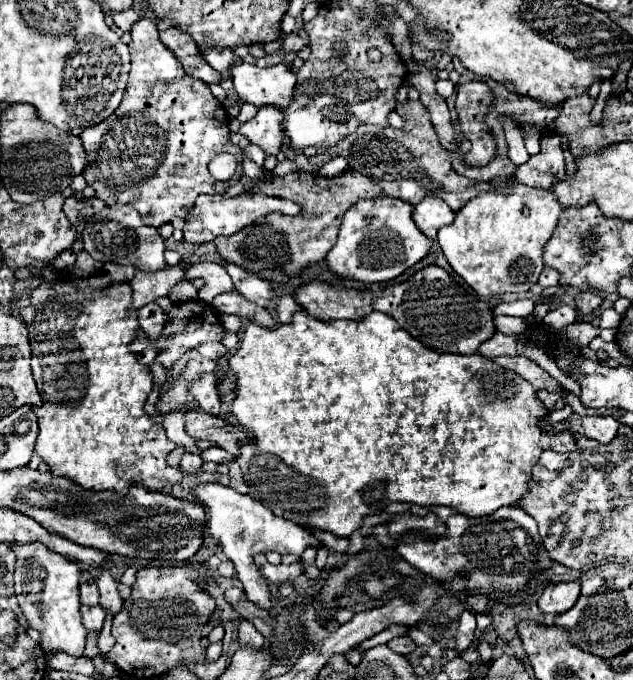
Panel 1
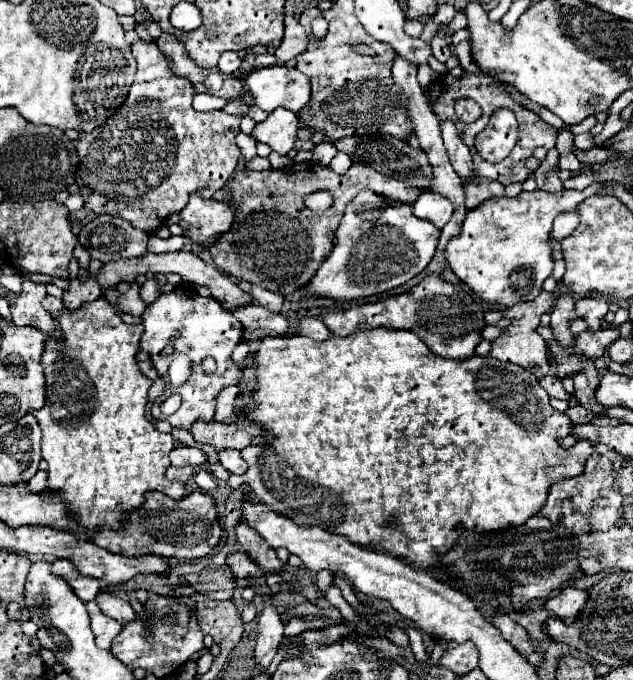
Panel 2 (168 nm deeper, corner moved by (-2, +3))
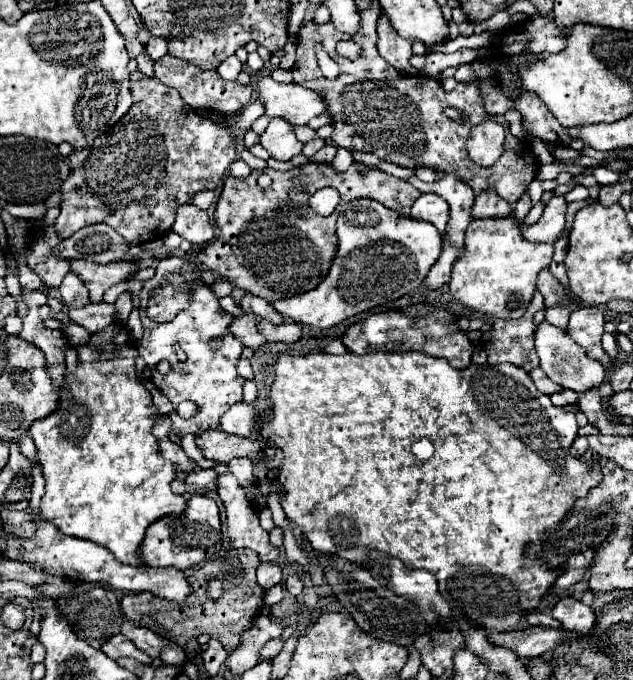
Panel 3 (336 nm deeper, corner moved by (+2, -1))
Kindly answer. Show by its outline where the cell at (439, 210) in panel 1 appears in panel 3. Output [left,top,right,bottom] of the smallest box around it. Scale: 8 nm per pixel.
[411,193,449,233]

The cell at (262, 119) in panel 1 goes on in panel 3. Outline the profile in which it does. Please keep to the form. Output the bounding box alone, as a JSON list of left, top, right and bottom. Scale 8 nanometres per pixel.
[259,117,303,161]

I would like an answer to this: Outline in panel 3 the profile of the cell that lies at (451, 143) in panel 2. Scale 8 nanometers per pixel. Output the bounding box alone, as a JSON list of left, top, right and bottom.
[408,173,475,253]

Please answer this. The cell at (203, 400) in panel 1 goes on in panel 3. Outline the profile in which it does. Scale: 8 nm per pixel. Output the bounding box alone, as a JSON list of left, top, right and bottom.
[219,401,255,437]

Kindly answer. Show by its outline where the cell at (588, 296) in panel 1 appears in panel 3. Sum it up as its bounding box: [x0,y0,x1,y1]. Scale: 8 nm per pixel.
[567,307,611,367]

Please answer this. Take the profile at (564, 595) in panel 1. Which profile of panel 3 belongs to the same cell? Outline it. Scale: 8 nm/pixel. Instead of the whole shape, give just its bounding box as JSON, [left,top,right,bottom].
[553,597,595,635]

